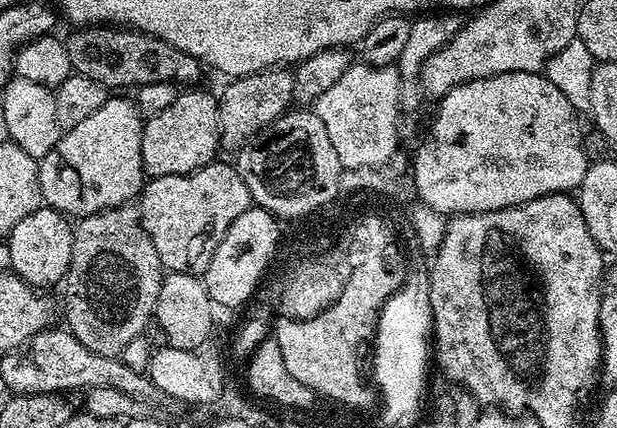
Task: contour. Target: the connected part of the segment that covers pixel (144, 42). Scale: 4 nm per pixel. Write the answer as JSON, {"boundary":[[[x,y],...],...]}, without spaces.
{"boundary":[[[107,25],[78,28],[73,33],[71,38],[65,39],[71,71],[76,74],[87,74],[89,78],[96,80],[96,84],[101,86],[107,88],[115,86],[118,89],[115,91],[122,92],[125,91],[122,90],[125,86],[137,88],[144,84],[156,84],[157,82],[172,82],[179,88],[194,88],[201,83],[198,81],[202,78],[202,70],[204,71],[203,63],[192,56],[188,56],[180,48],[176,48],[151,34],[143,34],[140,30]]]}

